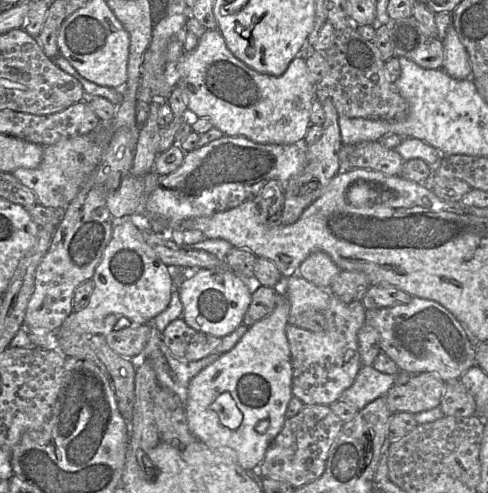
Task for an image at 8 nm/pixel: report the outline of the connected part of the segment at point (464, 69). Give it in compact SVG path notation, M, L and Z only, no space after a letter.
M452 24L448 27L442 43L444 47L442 69L455 79L469 79L472 74L469 57Z

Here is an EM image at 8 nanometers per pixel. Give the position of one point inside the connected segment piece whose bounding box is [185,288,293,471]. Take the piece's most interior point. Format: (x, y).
(236, 405)

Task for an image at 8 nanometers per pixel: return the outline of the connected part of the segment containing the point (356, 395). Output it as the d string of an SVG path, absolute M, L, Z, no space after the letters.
M373 365L362 366L353 384L342 393L339 400L362 410L375 399L385 395L396 381L397 374L382 373Z

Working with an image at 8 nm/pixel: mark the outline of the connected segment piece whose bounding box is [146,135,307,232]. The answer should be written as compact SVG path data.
M224 135L201 148L185 153L181 166L169 175L160 178L158 185L146 201L149 228L158 232L193 230L180 228L190 218L210 216L235 208L248 200L257 201L261 190L269 180L278 180L284 191L286 184L304 170L306 163L304 143L291 145L260 144L246 137Z

